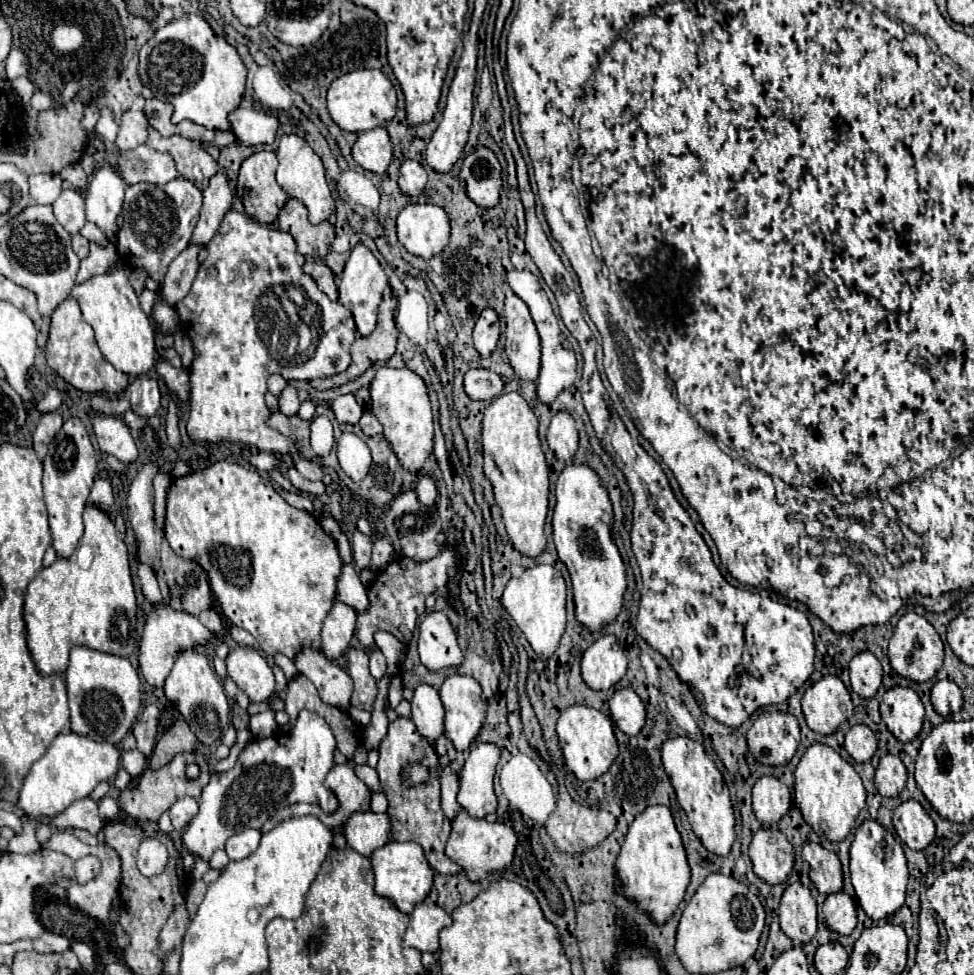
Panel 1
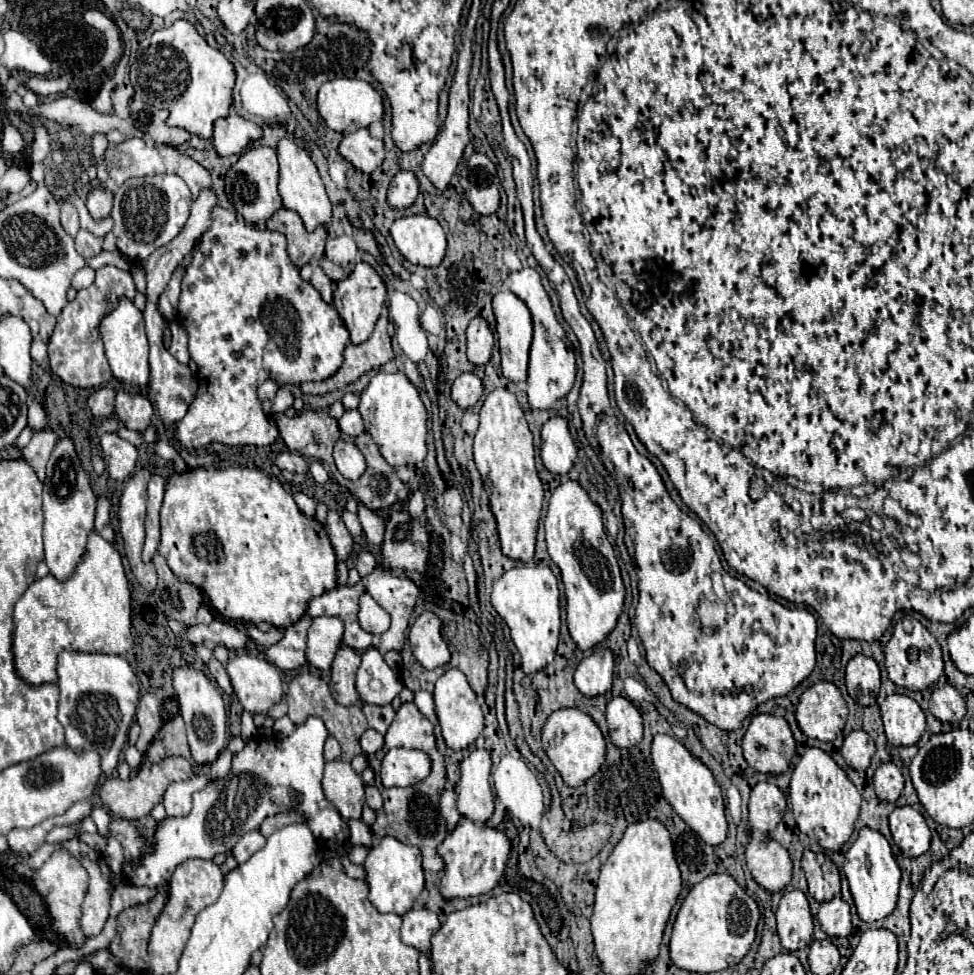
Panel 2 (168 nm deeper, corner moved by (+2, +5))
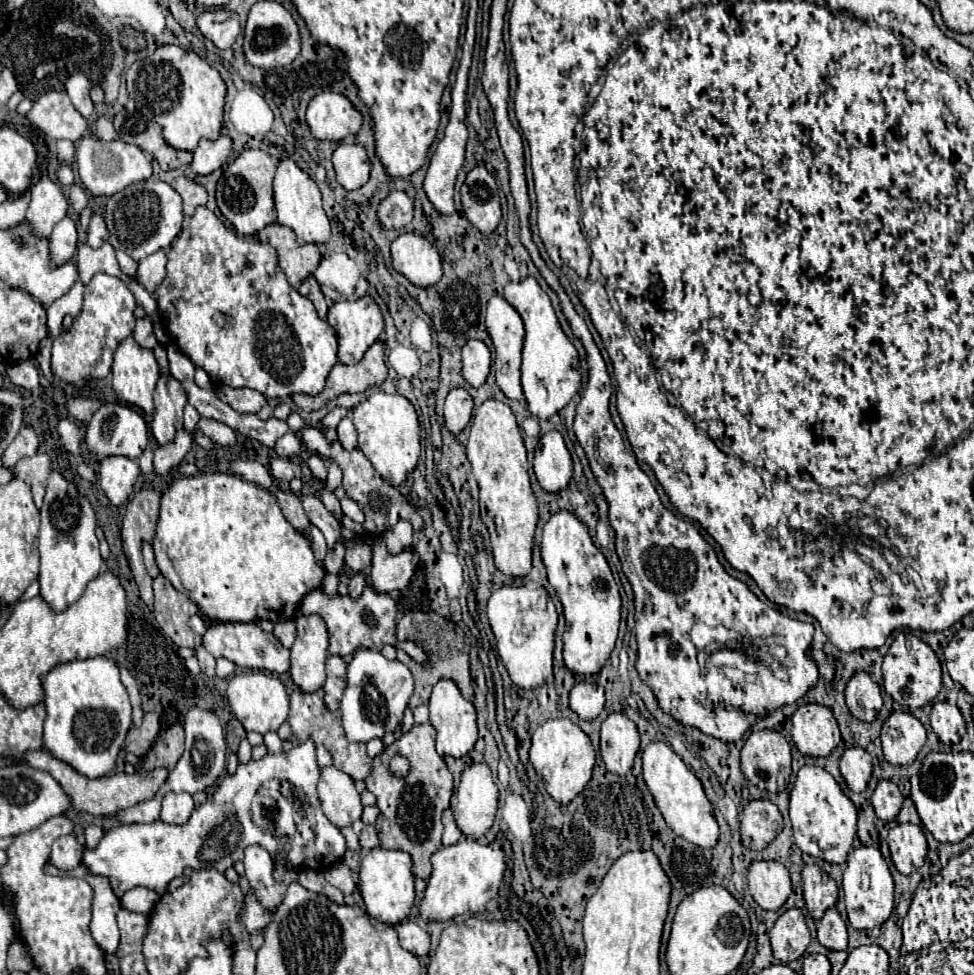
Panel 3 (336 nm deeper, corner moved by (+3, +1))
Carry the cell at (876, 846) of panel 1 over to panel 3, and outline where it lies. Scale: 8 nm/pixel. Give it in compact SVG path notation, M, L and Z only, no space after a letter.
M859 847L849 853L847 867L843 873L843 891L845 891L845 909L851 927L873 929L889 919L893 911L893 877L879 849Z

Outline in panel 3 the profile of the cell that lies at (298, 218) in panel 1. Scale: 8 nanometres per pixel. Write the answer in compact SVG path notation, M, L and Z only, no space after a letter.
M273 223L257 233L261 243L269 243L277 251L279 267L287 275L287 281L297 287L307 277L313 275L321 261L321 247L319 245L297 245L293 231L289 227L281 227Z

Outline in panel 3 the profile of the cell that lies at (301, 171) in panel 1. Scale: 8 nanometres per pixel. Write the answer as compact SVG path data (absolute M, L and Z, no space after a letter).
M289 157L283 159L277 167L275 181L273 181L273 201L275 201L275 211L277 211L277 223L293 229L299 245L307 245L307 243L323 245L329 241L331 225L321 205L321 193L315 181L307 173L303 173L295 165L295 161Z

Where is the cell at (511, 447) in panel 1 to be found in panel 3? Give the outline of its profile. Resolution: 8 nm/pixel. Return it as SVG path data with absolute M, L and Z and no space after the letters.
M495 399L485 401L471 427L467 459L479 485L479 505L487 517L495 567L509 577L525 577L531 571L531 545L537 527L537 501L527 475L527 451L511 409Z

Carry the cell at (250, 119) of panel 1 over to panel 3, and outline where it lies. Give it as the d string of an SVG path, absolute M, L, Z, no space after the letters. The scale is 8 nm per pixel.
M221 133L217 141L201 139L197 149L193 151L193 161L191 161L193 175L209 175L221 169L229 157L229 149L231 149L231 139L225 133Z

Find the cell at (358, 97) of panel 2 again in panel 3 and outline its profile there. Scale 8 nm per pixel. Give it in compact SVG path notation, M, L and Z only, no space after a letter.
M321 93L311 99L305 121L315 139L341 141L361 129L363 117L345 95Z

